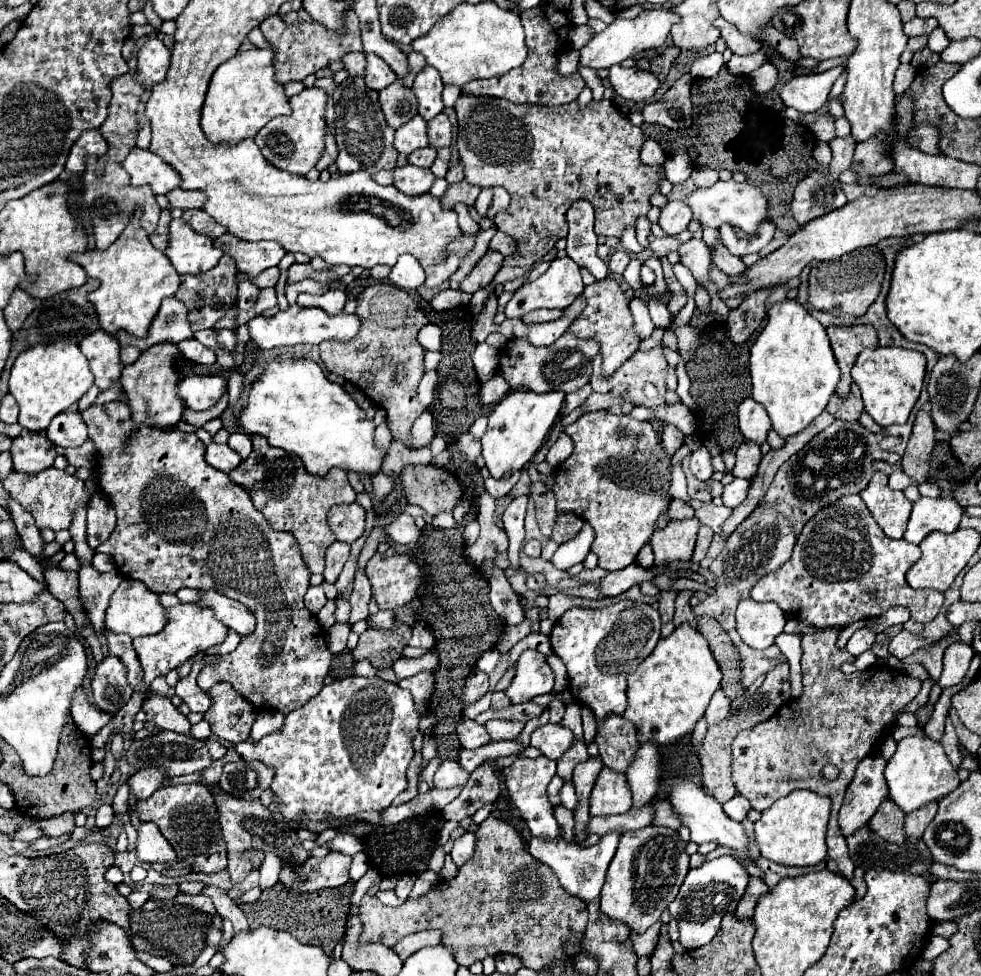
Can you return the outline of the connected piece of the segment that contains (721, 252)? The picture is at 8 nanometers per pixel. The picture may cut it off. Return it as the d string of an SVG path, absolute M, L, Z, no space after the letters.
M717 234L717 242L713 248L713 262L719 270L723 270L727 276L739 276L745 270L745 264L741 258L729 254L729 250L721 244L721 236Z

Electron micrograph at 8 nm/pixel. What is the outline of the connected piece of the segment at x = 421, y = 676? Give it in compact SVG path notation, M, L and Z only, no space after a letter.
M419 672L411 678L405 678L405 680L399 680L399 686L409 690L413 694L413 700L415 700L415 708L419 712L425 712L427 710L427 702L429 702L429 696L433 692L433 674L431 672Z

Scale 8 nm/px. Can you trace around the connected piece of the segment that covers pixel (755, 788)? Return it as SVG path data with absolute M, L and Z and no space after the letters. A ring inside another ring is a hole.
M827 628L817 634L803 636L803 698L785 704L775 716L741 732L733 740L731 776L737 792L761 812L777 798L801 788L829 796L833 804L827 830L827 856L835 860L839 872L851 880L855 864L837 822L845 790L853 780L857 762L879 748L881 736L885 736L883 732L891 732L893 728L893 716L919 694L921 680L881 664L863 672L843 674L841 664L853 662L853 656L847 650L837 648L835 642L839 632L839 628ZM825 764L835 764L841 770L837 780L827 782L821 776Z

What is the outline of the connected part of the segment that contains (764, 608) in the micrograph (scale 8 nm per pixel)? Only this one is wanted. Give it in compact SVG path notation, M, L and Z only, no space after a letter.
M751 598L737 606L737 632L751 648L769 648L775 636L783 632L787 618L773 602L755 602Z

